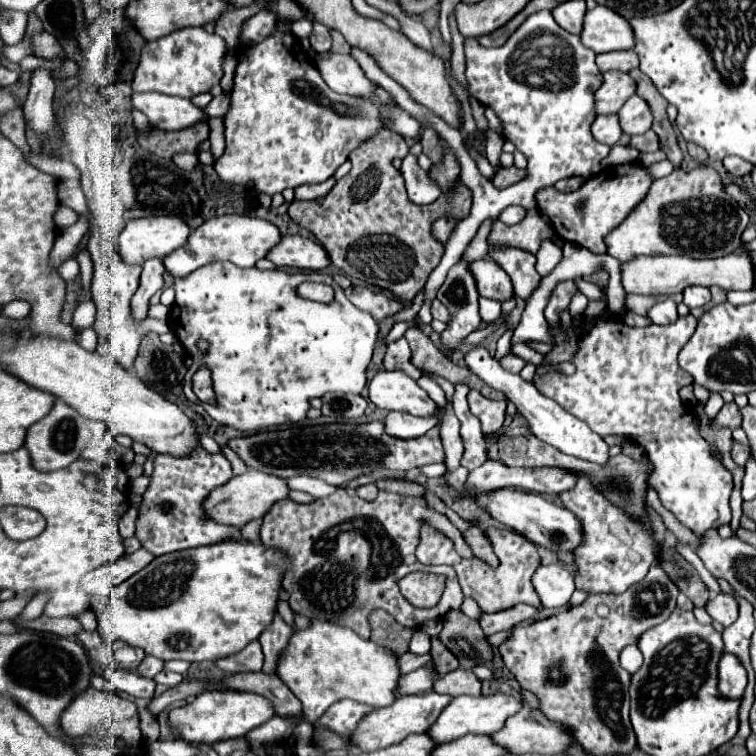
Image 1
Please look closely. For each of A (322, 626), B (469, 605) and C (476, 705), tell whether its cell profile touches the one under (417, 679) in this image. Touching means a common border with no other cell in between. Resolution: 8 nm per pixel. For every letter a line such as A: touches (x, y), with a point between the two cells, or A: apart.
A: touches (395, 688)
B: apart
C: apart

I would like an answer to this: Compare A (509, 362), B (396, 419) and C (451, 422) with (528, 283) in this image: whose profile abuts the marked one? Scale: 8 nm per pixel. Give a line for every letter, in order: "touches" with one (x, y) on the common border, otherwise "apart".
A: apart
B: apart
C: apart

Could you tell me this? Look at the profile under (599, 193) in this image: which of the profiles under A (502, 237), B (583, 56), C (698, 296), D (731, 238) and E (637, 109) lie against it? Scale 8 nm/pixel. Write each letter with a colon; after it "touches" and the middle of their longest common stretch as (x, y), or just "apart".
A: touches (548, 218)
B: touches (538, 191)
C: apart
D: touches (626, 217)
E: apart

